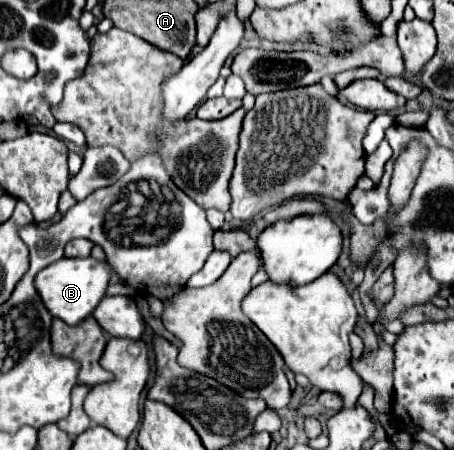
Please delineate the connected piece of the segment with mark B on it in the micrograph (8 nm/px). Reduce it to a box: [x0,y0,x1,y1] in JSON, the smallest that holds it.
[34,258,110,324]

